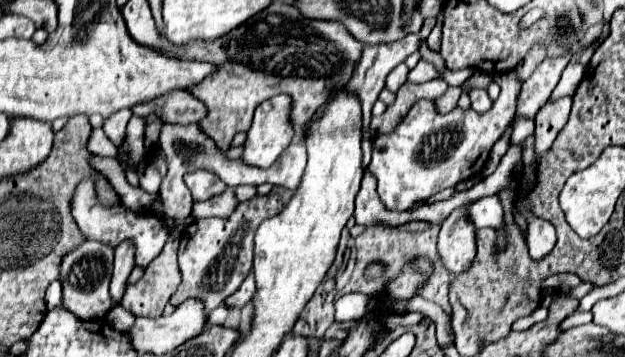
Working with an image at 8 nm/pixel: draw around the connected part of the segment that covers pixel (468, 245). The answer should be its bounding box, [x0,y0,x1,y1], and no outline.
[438,203,476,273]

